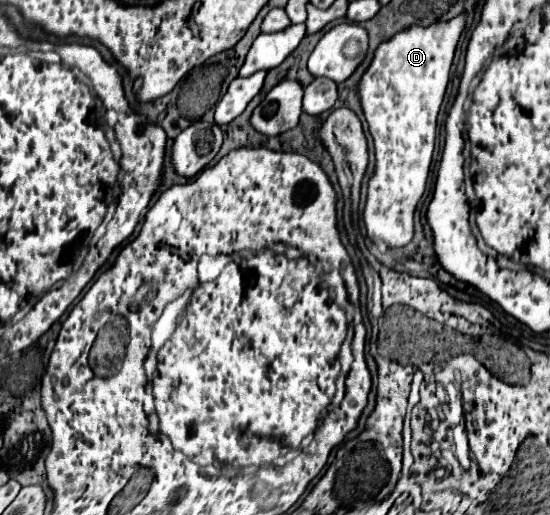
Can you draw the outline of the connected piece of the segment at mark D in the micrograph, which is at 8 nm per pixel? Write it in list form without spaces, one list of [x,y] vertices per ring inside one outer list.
[[[456,16],[450,22],[436,22],[428,28],[410,26],[408,30],[398,32],[392,40],[380,44],[370,68],[362,76],[360,96],[362,96],[368,128],[376,146],[376,172],[368,184],[364,222],[368,228],[368,236],[376,244],[382,242],[384,246],[398,248],[398,246],[406,246],[414,236],[414,210],[426,190],[426,178],[430,172],[430,162],[436,142],[436,118],[448,86],[450,66],[462,30],[464,30],[464,16]]]

